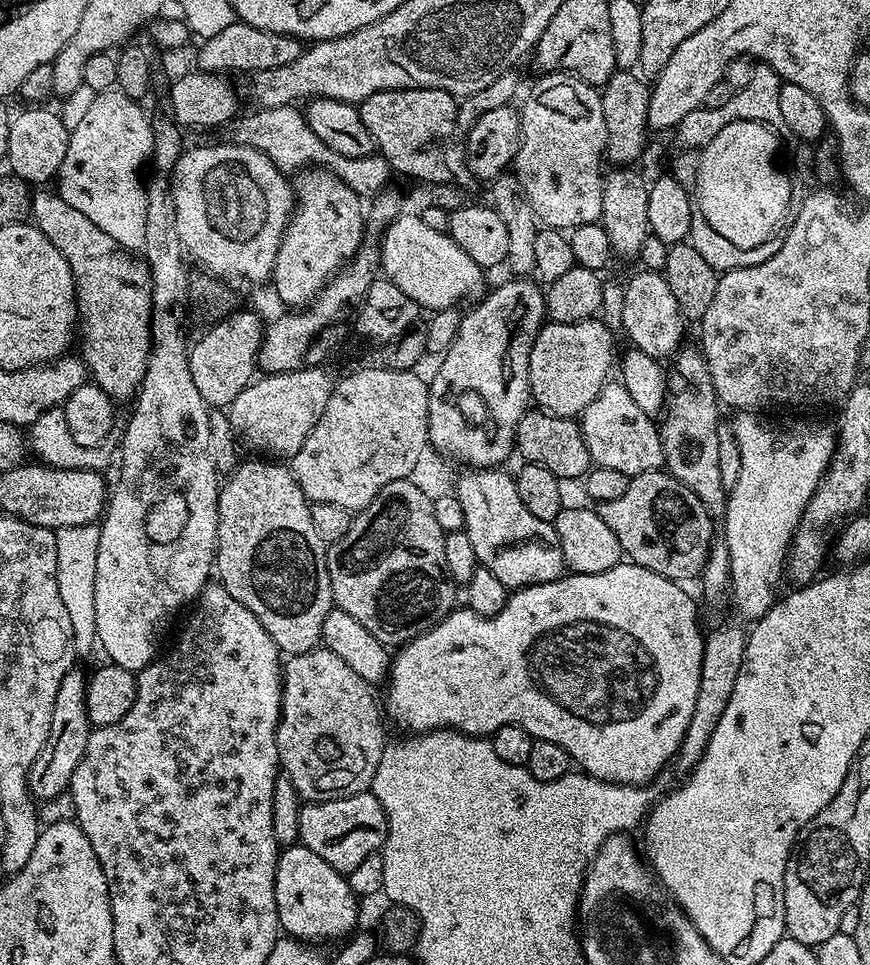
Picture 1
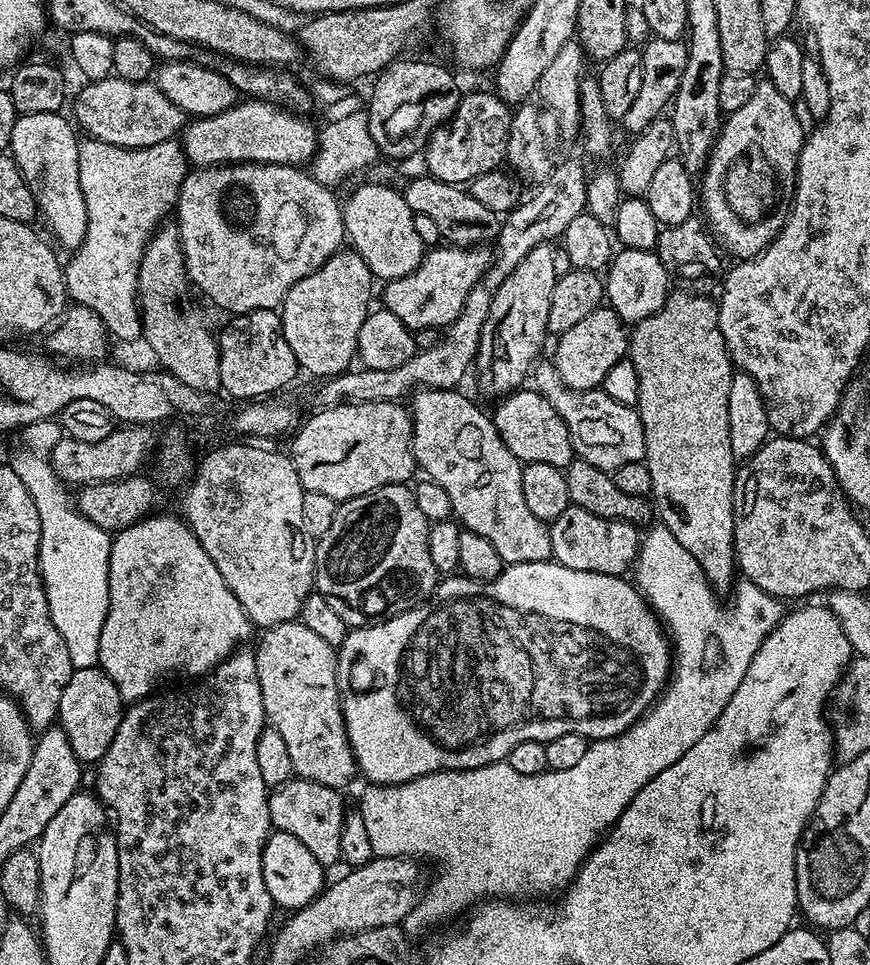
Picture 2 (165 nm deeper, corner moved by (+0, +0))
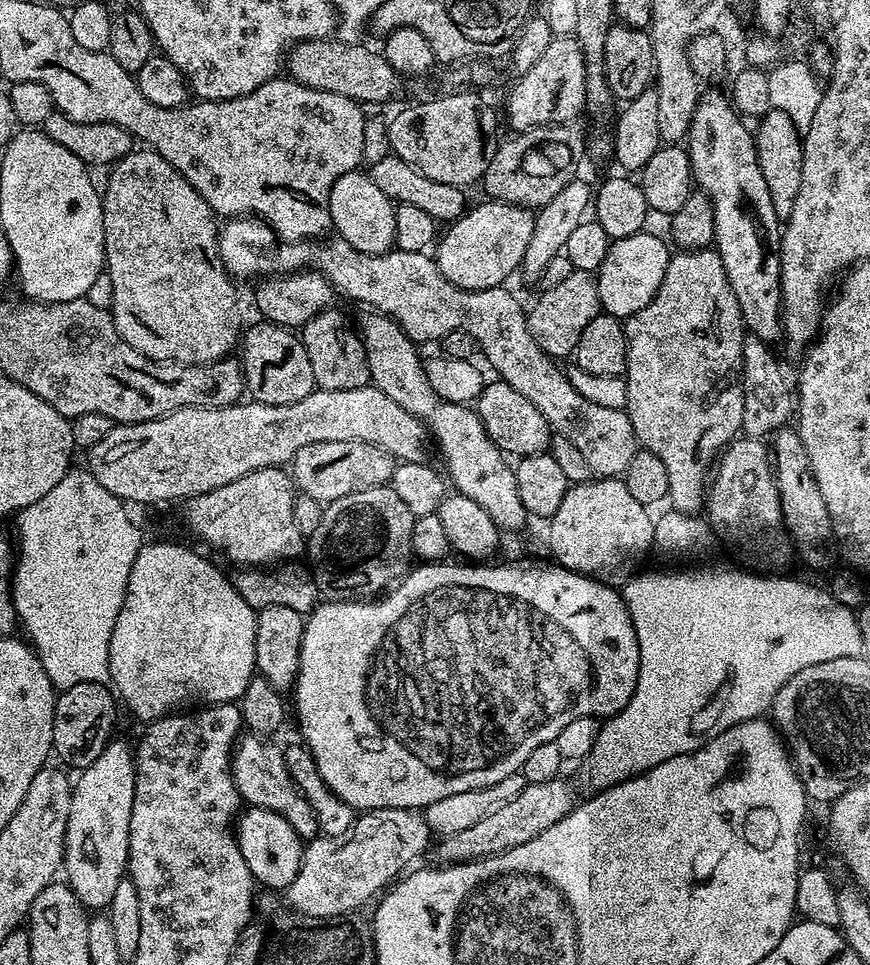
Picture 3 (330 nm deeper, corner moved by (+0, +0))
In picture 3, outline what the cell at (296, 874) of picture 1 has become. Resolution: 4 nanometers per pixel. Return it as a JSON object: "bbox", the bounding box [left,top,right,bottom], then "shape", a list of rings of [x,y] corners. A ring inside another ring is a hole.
{"bbox":[234,807,302,890],"shape":[[[249,807],[239,813],[234,831],[242,858],[246,858],[246,866],[250,866],[250,874],[257,885],[287,890],[298,874],[302,855],[302,841],[298,834],[294,834],[294,826],[290,826],[282,814]]]}

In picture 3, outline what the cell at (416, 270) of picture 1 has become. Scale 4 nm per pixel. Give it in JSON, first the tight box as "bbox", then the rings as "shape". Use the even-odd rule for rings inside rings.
{"bbox":[328,171,396,256],"shape":[[[363,171],[347,172],[342,174],[342,178],[338,178],[338,182],[334,182],[334,186],[330,190],[330,206],[328,209],[330,210],[335,235],[341,240],[350,242],[350,246],[354,246],[354,250],[365,252],[371,256],[393,251],[396,243],[393,201],[388,200],[386,194],[382,194],[382,190],[378,190],[378,186],[374,186],[374,182],[370,182],[370,178]]]}

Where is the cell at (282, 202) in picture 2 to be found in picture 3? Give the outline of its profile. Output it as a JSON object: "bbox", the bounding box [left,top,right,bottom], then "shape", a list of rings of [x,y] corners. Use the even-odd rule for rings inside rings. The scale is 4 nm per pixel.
{"bbox":[218,216,638,478],"shape":[[[251,216],[232,218],[228,224],[219,229],[218,243],[220,246],[220,260],[224,269],[233,278],[239,276],[256,276],[255,278],[267,278],[273,274],[287,274],[289,272],[302,272],[311,270],[320,273],[327,278],[337,293],[349,296],[360,304],[367,306],[373,312],[381,312],[389,316],[396,325],[402,329],[417,345],[423,346],[427,340],[440,340],[451,332],[465,332],[478,347],[484,351],[484,356],[492,360],[492,368],[497,377],[506,381],[518,394],[526,394],[532,397],[534,406],[542,410],[548,425],[552,427],[557,436],[570,438],[575,448],[586,457],[586,463],[590,465],[593,474],[600,478],[623,477],[626,466],[630,466],[630,458],[638,450],[634,426],[630,426],[630,418],[627,411],[619,412],[610,410],[607,406],[598,406],[587,398],[582,398],[574,386],[570,386],[565,369],[559,368],[557,361],[534,342],[534,338],[528,329],[528,317],[525,305],[516,301],[514,293],[508,286],[499,288],[487,288],[486,290],[466,290],[454,286],[438,270],[435,259],[428,252],[401,252],[393,250],[383,252],[377,256],[371,256],[365,252],[354,250],[350,242],[339,238],[324,238],[318,240],[289,240],[277,242],[278,237],[272,231],[272,227],[262,220]]]}

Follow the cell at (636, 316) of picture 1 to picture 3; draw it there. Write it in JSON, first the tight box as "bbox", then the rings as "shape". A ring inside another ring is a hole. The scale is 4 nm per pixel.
{"bbox":[595,230,670,318],"shape":[[[645,230],[638,234],[630,234],[630,238],[609,243],[608,253],[600,271],[595,273],[600,306],[607,315],[627,318],[638,314],[638,310],[642,310],[642,306],[646,306],[650,303],[650,298],[658,294],[658,286],[662,286],[662,274],[666,274],[670,255],[669,241],[665,237],[664,240],[655,236],[651,230]]]}

